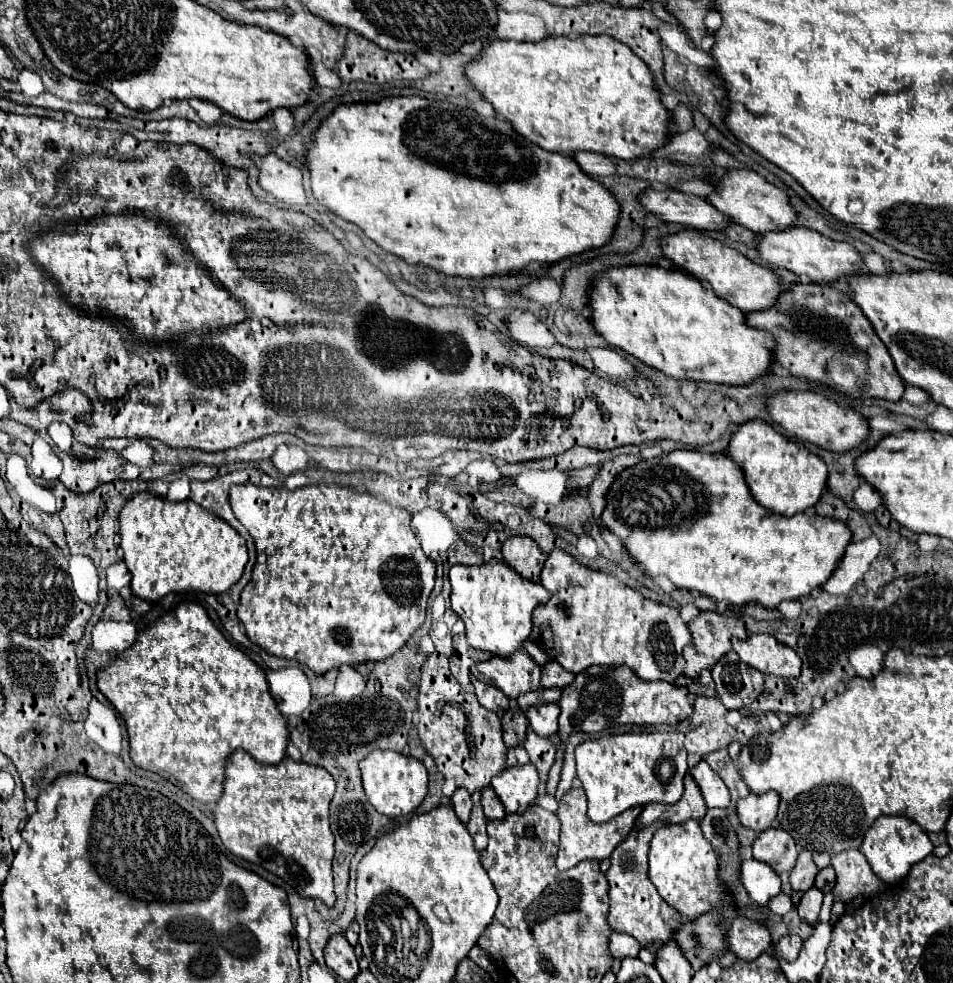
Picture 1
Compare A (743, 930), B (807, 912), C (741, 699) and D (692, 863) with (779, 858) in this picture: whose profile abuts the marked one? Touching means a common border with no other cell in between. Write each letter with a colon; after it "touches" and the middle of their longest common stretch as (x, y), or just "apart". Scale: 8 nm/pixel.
A: apart
B: apart
C: apart
D: apart

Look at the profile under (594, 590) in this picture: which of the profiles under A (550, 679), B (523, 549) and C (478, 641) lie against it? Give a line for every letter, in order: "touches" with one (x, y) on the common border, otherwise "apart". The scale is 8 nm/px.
A: touches (562, 666)
B: touches (542, 568)
C: touches (539, 605)

